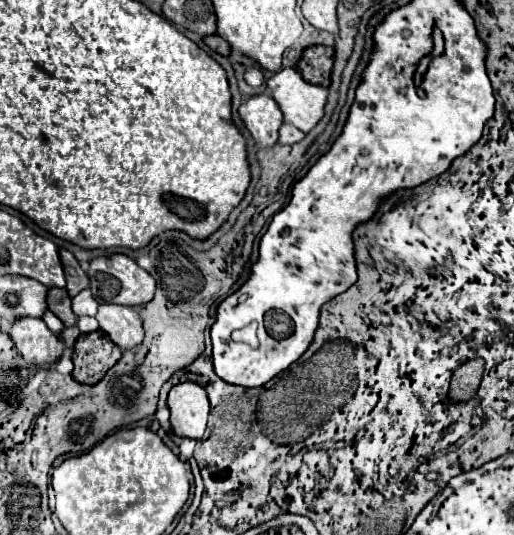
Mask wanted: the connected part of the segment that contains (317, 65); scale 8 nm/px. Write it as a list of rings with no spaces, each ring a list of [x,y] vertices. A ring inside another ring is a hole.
[[[316,45],[316,47],[308,47],[304,51],[304,55],[298,63],[298,69],[308,83],[330,87],[332,65],[334,65],[334,47]],[[322,75],[324,75],[324,79],[322,79]]]

